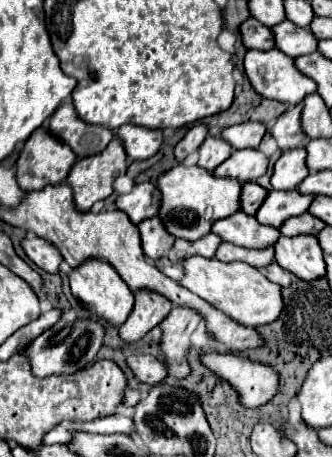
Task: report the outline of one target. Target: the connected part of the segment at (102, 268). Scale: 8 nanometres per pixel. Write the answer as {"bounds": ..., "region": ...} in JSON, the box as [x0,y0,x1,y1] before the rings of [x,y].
{"bounds":[69,258,133,326],"region":[[[101,258],[95,260],[87,260],[85,266],[77,266],[69,272],[69,282],[71,282],[71,292],[73,296],[83,302],[85,306],[89,306],[91,310],[95,310],[101,318],[105,318],[107,322],[119,326],[127,320],[131,308],[133,308],[133,292],[131,288],[121,280],[121,276],[117,276],[117,270]]]}

